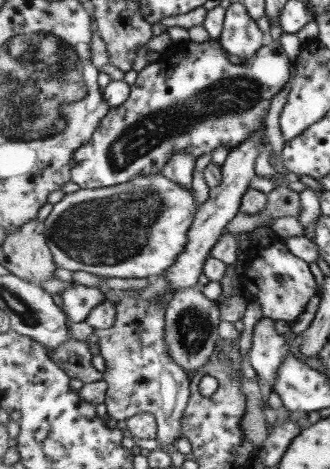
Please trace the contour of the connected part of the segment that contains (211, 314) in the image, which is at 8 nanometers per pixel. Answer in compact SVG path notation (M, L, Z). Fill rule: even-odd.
M193 286L178 289L171 295L166 307L168 349L172 358L186 371L201 369L214 354L219 338L219 323L221 323L220 300L209 300L201 292L201 287Z

